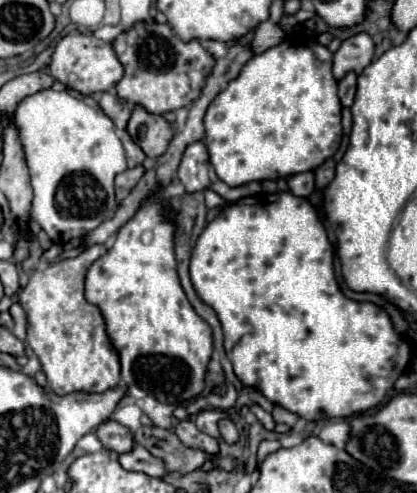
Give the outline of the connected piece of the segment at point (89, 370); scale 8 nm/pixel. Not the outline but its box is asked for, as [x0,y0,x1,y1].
[19,244,121,396]

